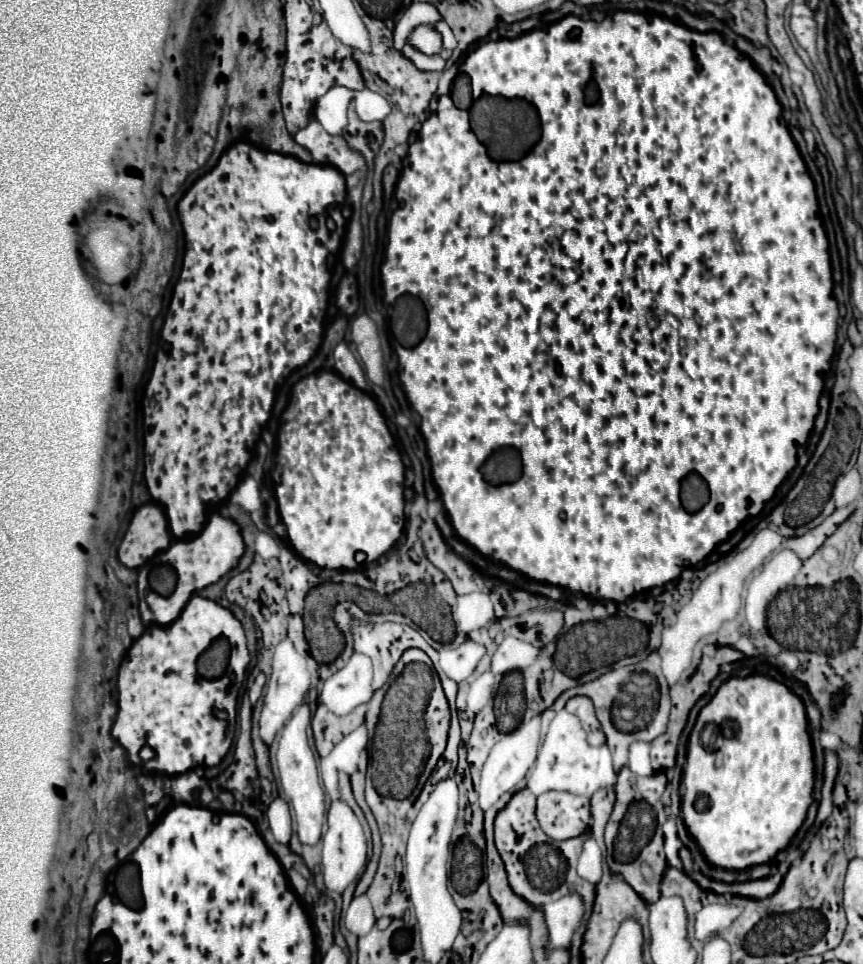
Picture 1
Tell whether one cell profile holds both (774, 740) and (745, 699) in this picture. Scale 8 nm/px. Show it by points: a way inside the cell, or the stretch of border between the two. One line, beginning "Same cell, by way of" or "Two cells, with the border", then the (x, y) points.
Same cell, by way of (758, 720)

